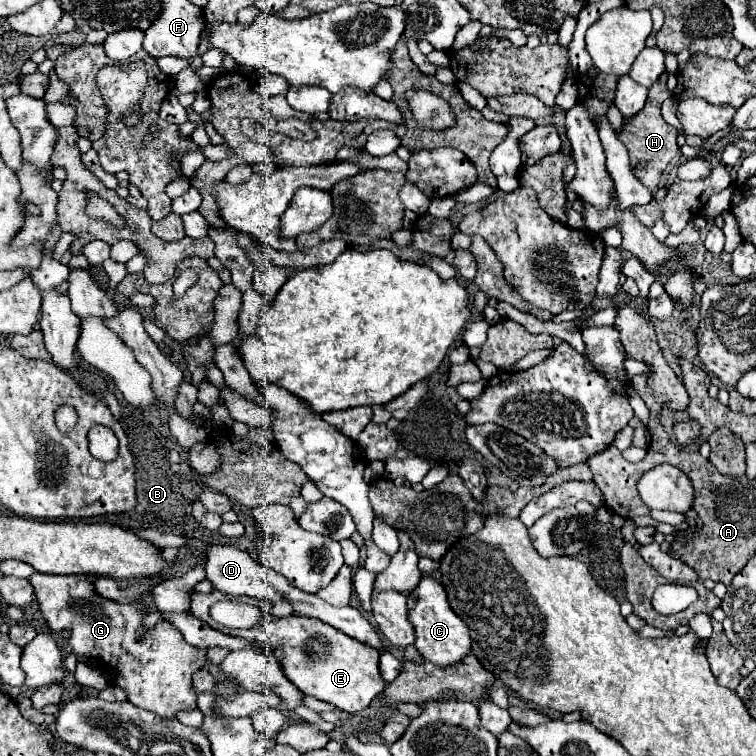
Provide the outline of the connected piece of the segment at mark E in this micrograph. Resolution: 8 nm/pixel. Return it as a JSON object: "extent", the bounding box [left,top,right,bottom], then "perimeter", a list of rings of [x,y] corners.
{"extent":[191,592,387,712],"perimeter":[[[193,592],[191,598],[191,614],[203,622],[207,622],[211,628],[231,634],[231,636],[243,636],[249,640],[257,640],[263,644],[263,648],[279,660],[279,664],[285,670],[285,676],[303,692],[309,696],[315,696],[317,700],[329,702],[339,710],[345,712],[361,712],[365,710],[371,700],[383,694],[387,682],[381,676],[379,670],[379,658],[381,652],[373,646],[361,644],[359,640],[353,640],[351,636],[345,636],[337,628],[317,620],[317,618],[301,618],[301,616],[287,616],[287,618],[277,618],[269,610],[273,604],[269,600],[259,600],[259,598],[249,598],[249,596],[235,596],[237,602],[247,602],[251,606],[257,606],[263,612],[263,618],[249,630],[233,630],[225,628],[219,622],[215,622],[209,614],[209,608],[219,602],[219,600],[229,600],[229,596],[221,592],[211,592],[211,594],[197,594]]]}

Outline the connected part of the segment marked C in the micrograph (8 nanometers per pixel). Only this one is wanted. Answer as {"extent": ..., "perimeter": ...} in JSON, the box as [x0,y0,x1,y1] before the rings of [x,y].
{"extent":[407,576,471,666],"perimeter":[[[423,576],[419,586],[407,596],[409,604],[409,622],[415,626],[417,650],[433,664],[437,666],[455,666],[465,660],[465,656],[471,652],[471,636],[469,626],[449,608],[445,590],[441,588],[441,582],[435,578]]]}

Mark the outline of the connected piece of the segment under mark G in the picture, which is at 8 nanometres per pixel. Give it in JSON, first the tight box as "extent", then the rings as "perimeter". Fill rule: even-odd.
{"extent":[29,574,207,718],"perimeter":[[[31,574],[29,578],[31,586],[35,588],[35,596],[41,608],[41,614],[53,634],[57,632],[69,632],[69,646],[77,656],[85,656],[89,660],[101,658],[109,682],[113,686],[119,686],[127,692],[127,700],[143,710],[155,712],[161,718],[177,718],[179,712],[191,712],[197,708],[197,694],[191,684],[193,672],[205,666],[207,662],[207,650],[197,648],[185,642],[181,632],[165,620],[159,620],[153,628],[143,628],[143,618],[147,616],[147,610],[143,602],[115,602],[107,600],[101,594],[97,594],[93,582],[89,576],[49,576],[49,574]]]}

